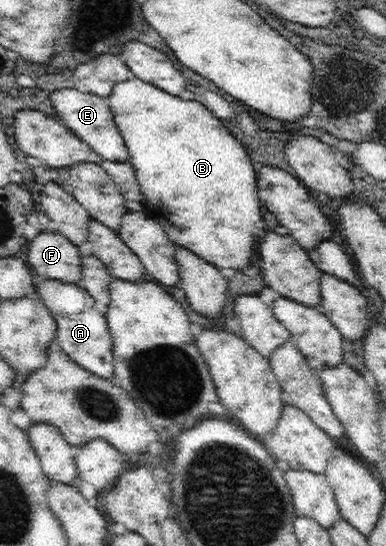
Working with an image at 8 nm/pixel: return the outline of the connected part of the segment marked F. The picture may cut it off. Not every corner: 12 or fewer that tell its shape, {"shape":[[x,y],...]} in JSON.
{"shape":[[60,232],[30,242],[27,263],[42,279],[76,284],[78,252]]}

